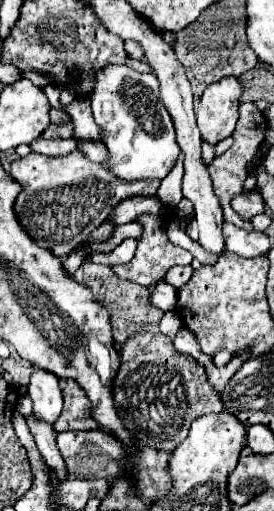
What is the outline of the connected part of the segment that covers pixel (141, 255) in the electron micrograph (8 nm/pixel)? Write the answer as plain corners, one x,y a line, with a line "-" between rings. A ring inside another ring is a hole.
163,206
161,212
157,214
147,214
147,216
139,216
139,222
143,226
143,234
137,238
137,252
135,256
131,258
131,262
127,264
117,264
117,266
111,266
111,270
123,278
123,280
129,280
129,282
135,282
139,286
145,286
145,288
153,288
159,280
163,280
163,276
167,274
167,270
171,266
175,265
190,265
193,256
187,250
171,244
169,238
167,238
167,222
173,218
173,210

